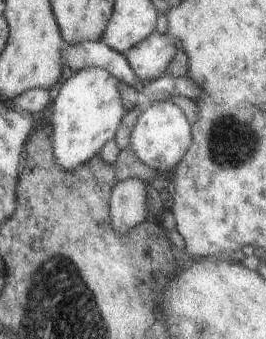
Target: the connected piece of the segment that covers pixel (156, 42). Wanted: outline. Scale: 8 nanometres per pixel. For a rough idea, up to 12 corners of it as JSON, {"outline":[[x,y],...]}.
{"outline":[[153,32],[126,52],[141,82],[167,73],[177,52]]}

